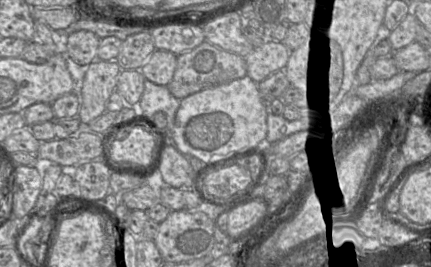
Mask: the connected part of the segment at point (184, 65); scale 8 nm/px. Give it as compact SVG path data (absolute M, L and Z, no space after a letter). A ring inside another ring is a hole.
M205 40L194 49L177 56L177 66L167 87L173 96L181 100L201 90L245 76L247 76L247 69L244 57L226 51Z

